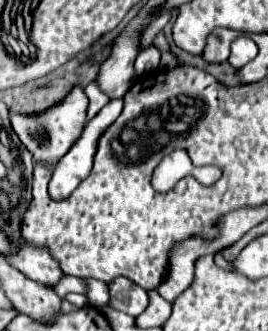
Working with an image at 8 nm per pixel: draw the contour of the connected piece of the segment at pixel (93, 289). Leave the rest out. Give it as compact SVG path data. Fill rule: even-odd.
M86 280L88 282L88 302L92 306L106 306L110 302L110 288L104 282L98 280Z

